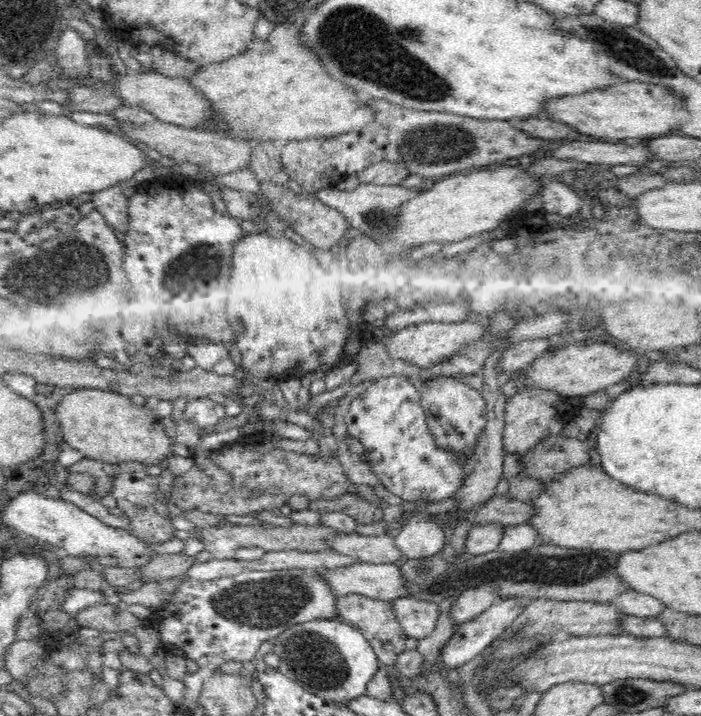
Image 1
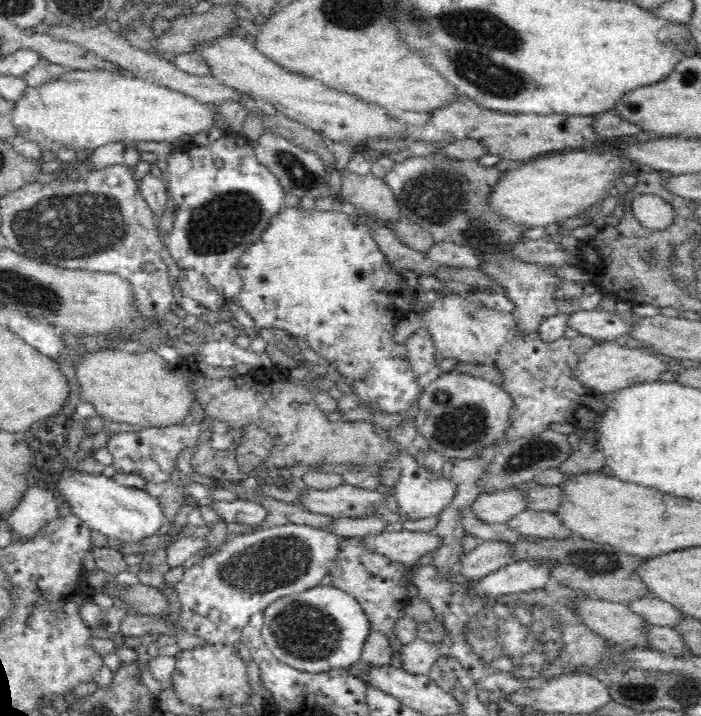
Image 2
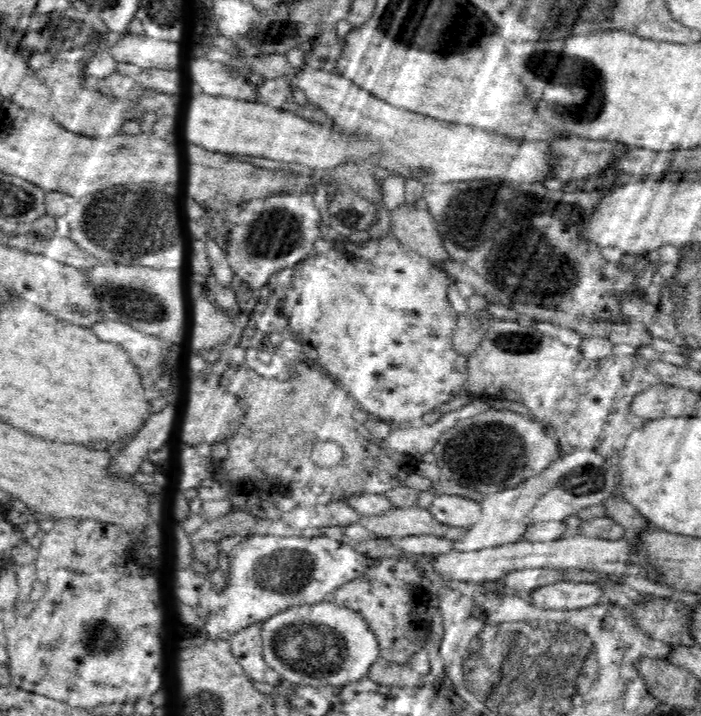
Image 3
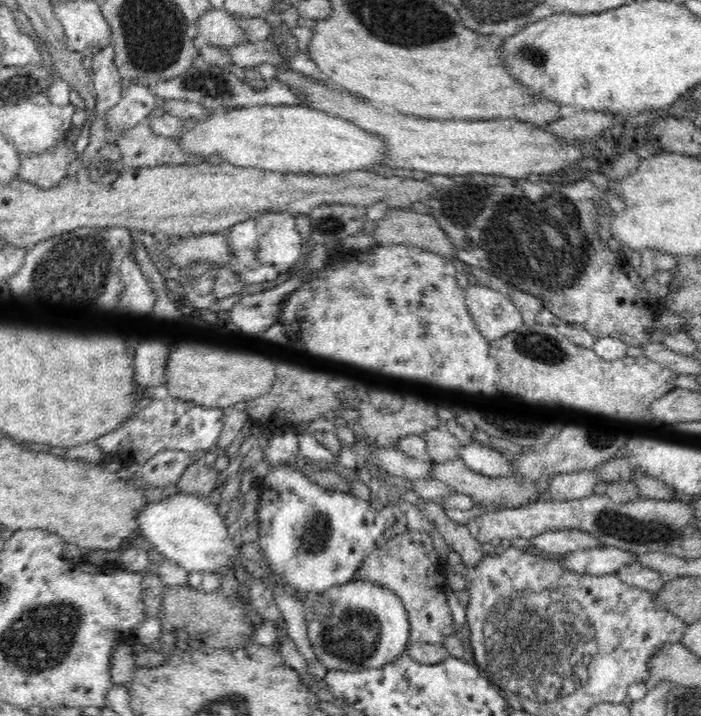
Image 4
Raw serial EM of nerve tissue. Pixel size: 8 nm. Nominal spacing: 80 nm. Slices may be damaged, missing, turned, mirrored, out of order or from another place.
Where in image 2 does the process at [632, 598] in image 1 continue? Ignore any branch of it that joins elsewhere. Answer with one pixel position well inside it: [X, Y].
[660, 613]

